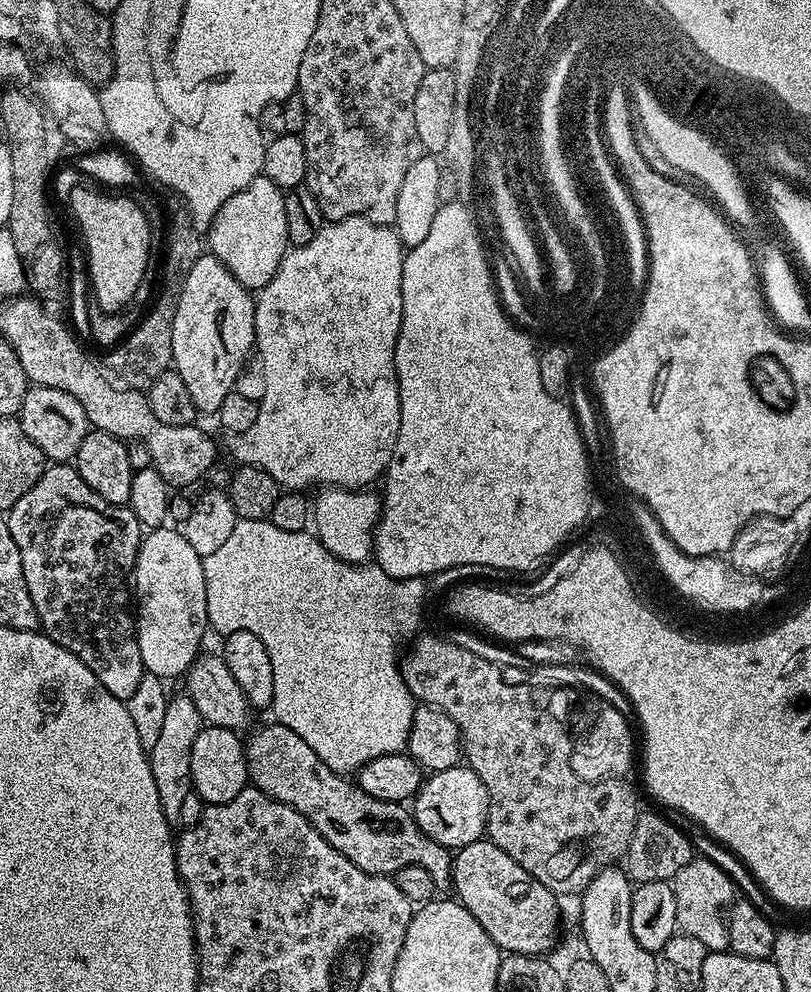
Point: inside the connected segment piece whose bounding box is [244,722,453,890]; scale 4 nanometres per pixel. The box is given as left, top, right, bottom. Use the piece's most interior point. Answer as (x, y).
(381, 837)

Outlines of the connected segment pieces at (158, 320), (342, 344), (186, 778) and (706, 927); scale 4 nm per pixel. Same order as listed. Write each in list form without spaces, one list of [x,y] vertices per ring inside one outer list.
[[[180,206],[172,218],[170,216],[170,223],[166,228],[167,236],[168,253],[164,256],[164,293],[161,296],[159,293],[151,307],[143,313],[143,316],[145,315],[144,321],[141,324],[139,321],[132,331],[107,353],[109,368],[107,371],[121,385],[137,390],[146,390],[163,372],[172,368],[176,298],[180,294],[180,287],[184,284],[190,266],[194,266],[194,262],[202,254],[202,236],[196,225],[193,224],[192,216],[188,213],[187,207]]]
[[[347,216],[344,220],[333,220],[325,223],[323,228],[318,230],[318,234],[314,234],[314,238],[310,238],[310,242],[293,247],[284,255],[284,261],[280,264],[280,269],[274,274],[274,278],[270,278],[270,282],[265,288],[259,289],[258,295],[255,297],[256,313],[254,314],[254,326],[256,327],[256,343],[255,351],[260,351],[260,368],[264,371],[264,397],[259,397],[258,418],[254,422],[254,426],[250,426],[250,430],[235,433],[232,444],[232,456],[237,461],[237,465],[243,466],[249,464],[255,468],[266,470],[266,474],[270,474],[270,478],[274,478],[276,483],[284,490],[308,490],[311,484],[320,484],[316,486],[331,486],[333,488],[350,488],[353,490],[364,490],[372,483],[379,481],[384,473],[388,471],[388,464],[392,460],[392,451],[396,445],[398,438],[398,430],[400,429],[400,387],[396,381],[396,343],[398,342],[398,334],[402,326],[402,266],[404,265],[404,257],[406,249],[400,243],[395,227],[386,224],[375,224],[370,222],[367,216]]]
[[[186,694],[173,695],[166,706],[166,718],[163,719],[162,731],[158,742],[150,750],[148,761],[154,774],[154,784],[158,786],[158,802],[162,802],[162,810],[169,822],[179,821],[182,801],[186,794],[192,792],[190,778],[190,752],[194,746],[194,738],[198,738],[202,727],[202,717],[198,706]]]
[[[694,858],[673,876],[671,886],[675,896],[677,929],[698,939],[711,952],[725,951],[728,930],[722,908],[726,908],[735,897],[731,878],[716,863]]]

